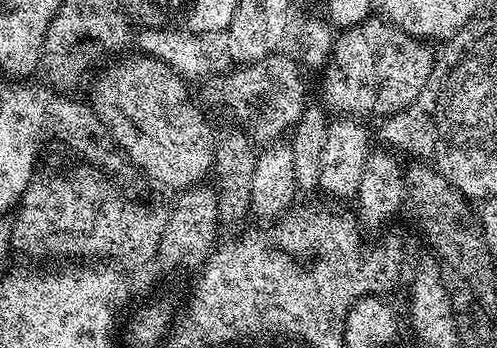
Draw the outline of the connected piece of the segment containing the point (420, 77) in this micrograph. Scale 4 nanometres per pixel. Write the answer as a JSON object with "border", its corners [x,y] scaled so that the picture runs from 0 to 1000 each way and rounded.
{"border":[[[744,49],[732,55],[722,72],[712,78],[696,78],[672,109],[670,147],[662,158],[662,178],[650,195],[654,218],[646,227],[646,284],[664,322],[676,325],[686,336],[728,336],[726,330],[767,330],[765,336],[781,336],[785,330],[801,330],[811,313],[819,313],[835,290],[835,279],[843,279],[843,267],[851,267],[851,244],[859,244],[859,221],[867,221],[867,198],[875,178],[875,147],[869,147],[865,126],[853,112],[839,112],[833,101],[821,101],[811,83],[803,83],[793,66],[785,66],[781,55],[765,49]]]}

